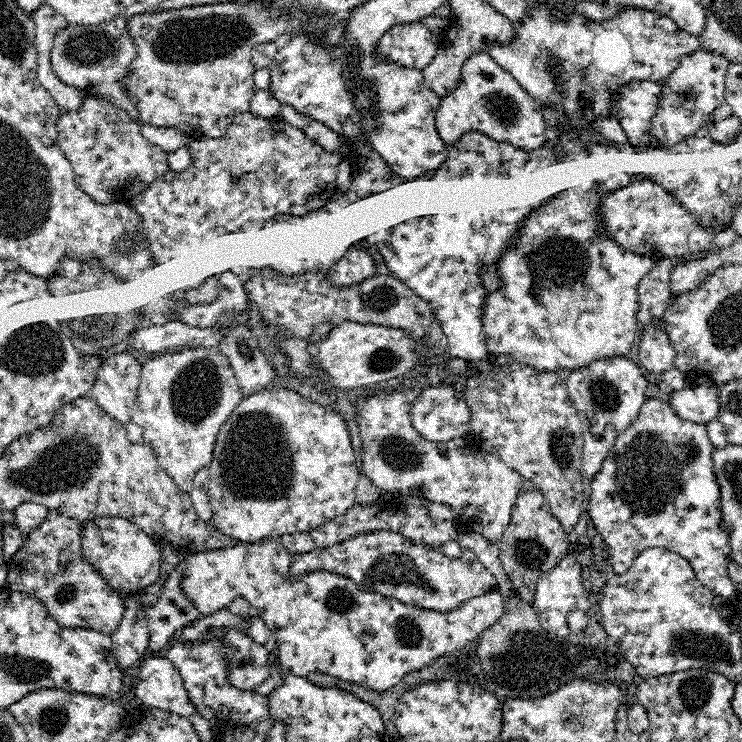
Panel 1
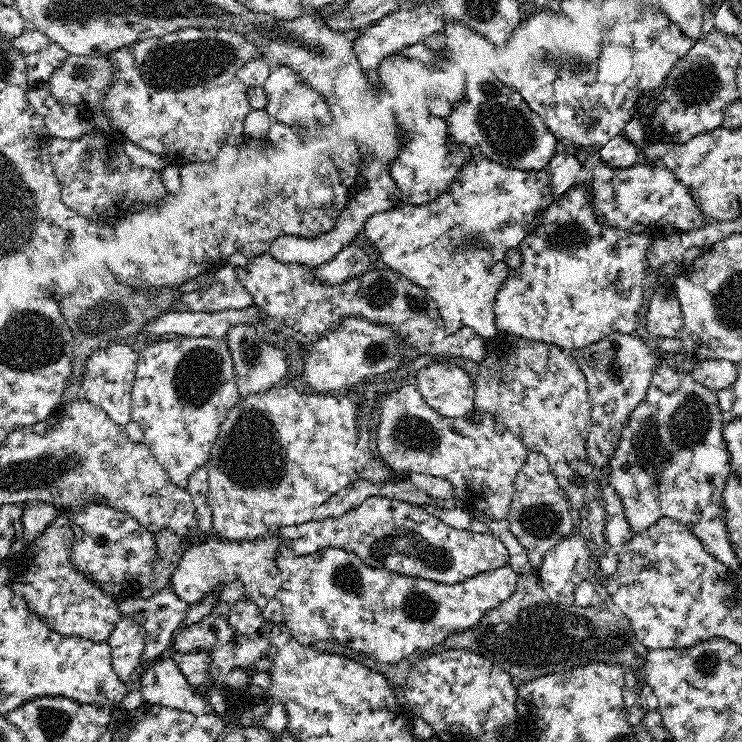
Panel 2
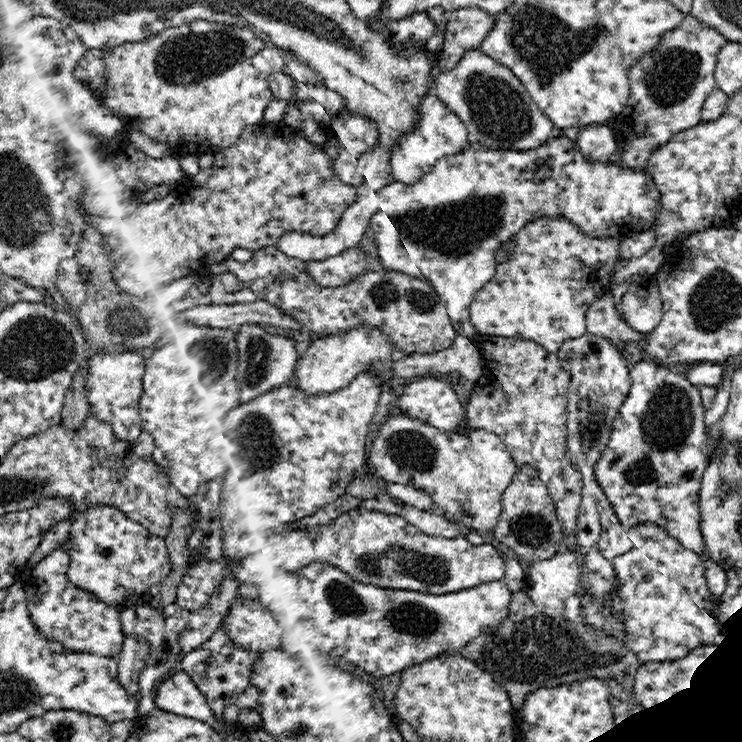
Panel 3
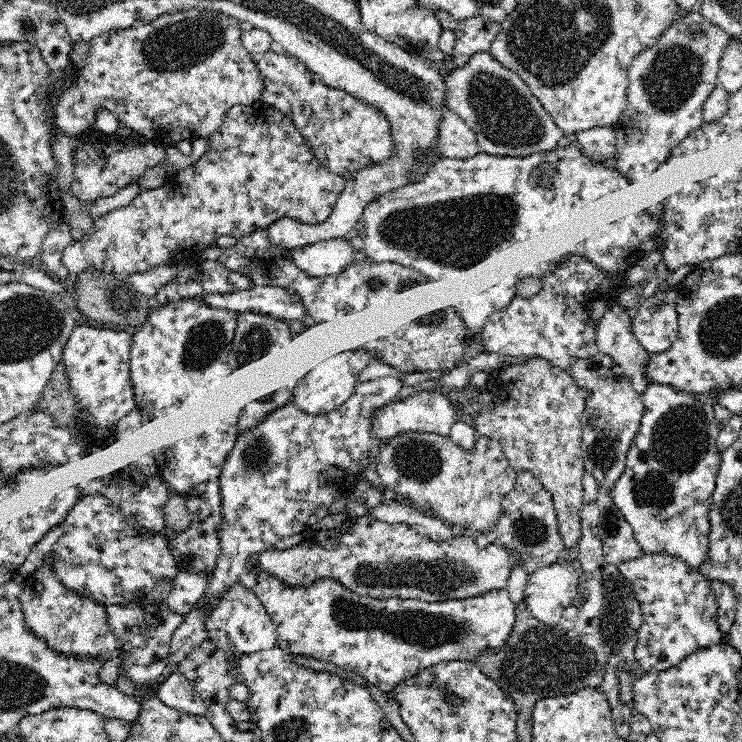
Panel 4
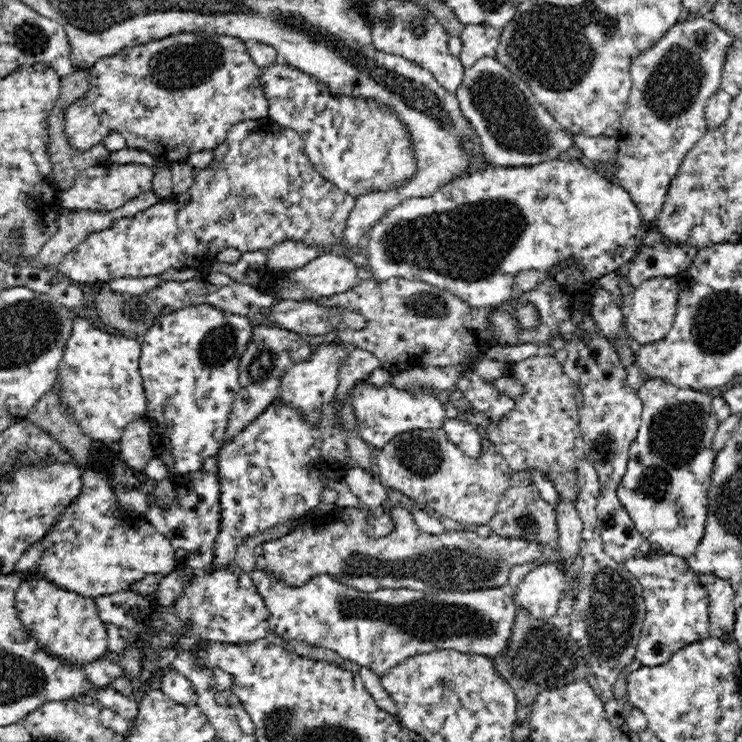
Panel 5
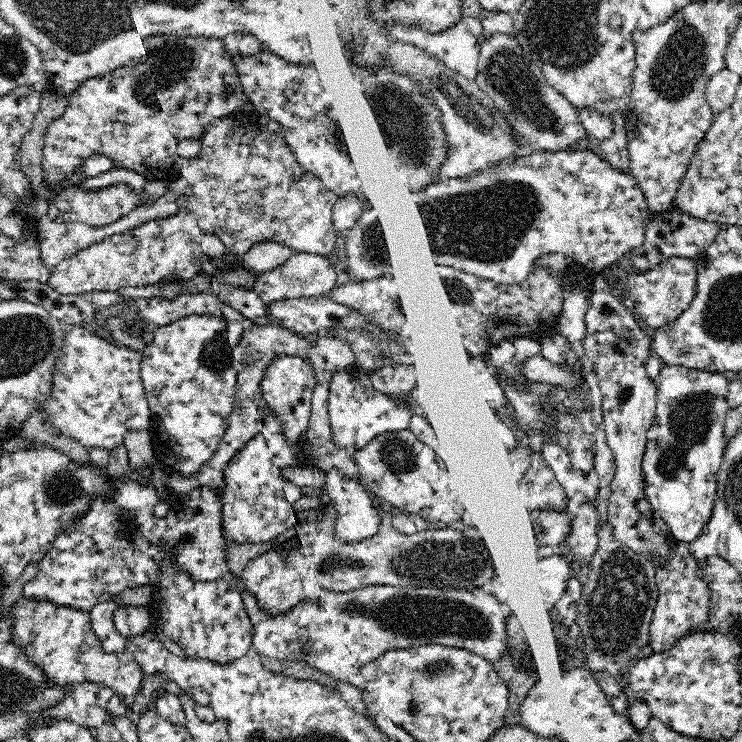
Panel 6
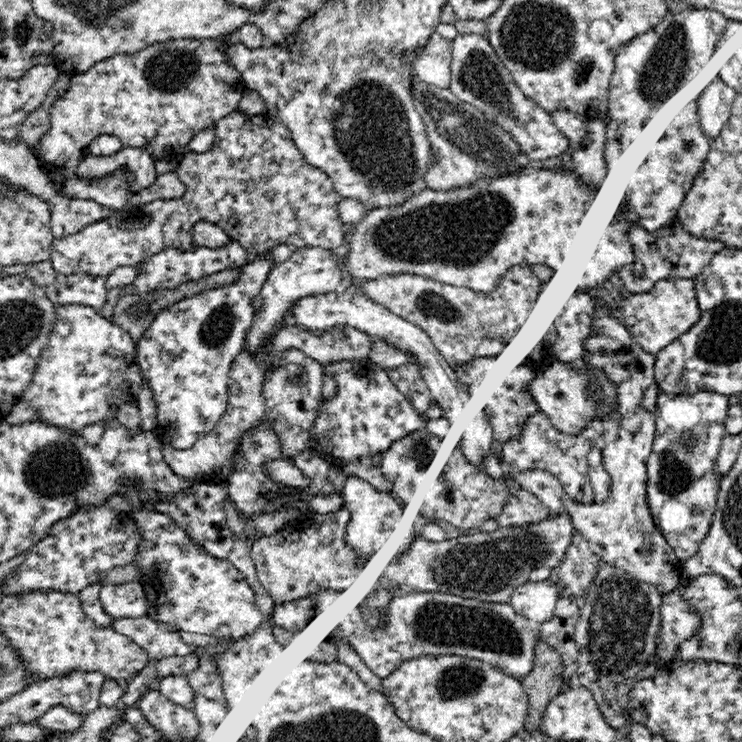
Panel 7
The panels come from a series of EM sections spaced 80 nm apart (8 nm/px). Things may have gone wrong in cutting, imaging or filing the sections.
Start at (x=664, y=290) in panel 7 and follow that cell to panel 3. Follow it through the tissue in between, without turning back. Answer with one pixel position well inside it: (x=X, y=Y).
(x=643, y=303)

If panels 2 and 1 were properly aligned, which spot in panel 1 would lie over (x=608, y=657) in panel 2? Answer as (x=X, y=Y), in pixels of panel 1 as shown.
(x=599, y=682)

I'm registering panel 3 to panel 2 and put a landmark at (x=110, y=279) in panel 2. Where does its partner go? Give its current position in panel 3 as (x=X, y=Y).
(x=120, y=289)

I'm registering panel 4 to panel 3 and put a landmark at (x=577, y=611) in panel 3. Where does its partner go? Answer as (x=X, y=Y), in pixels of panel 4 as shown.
(x=578, y=618)

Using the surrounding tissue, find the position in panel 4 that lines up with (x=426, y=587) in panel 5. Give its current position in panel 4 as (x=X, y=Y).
(x=430, y=595)

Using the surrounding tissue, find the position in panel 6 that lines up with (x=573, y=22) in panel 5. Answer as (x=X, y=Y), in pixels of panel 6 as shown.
(x=584, y=6)

